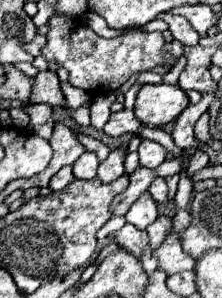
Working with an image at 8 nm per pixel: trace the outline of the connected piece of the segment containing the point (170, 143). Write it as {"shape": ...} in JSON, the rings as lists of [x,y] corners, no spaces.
{"shape":[[[142,127],[139,135],[143,139],[149,139],[162,144],[168,152],[172,152],[175,157],[180,157],[183,150],[178,148],[171,137],[171,135],[160,128]]]}

